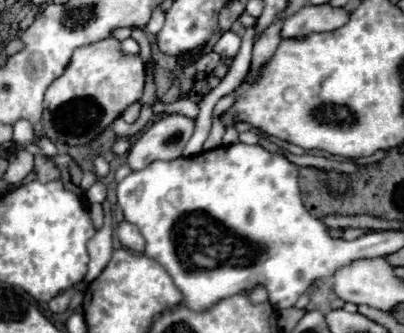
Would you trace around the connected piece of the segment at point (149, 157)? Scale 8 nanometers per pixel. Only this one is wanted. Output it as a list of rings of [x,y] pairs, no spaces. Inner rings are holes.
[[[170,114],[148,130],[128,150],[128,166],[142,170],[154,160],[174,160],[182,156],[186,142],[194,132],[194,120],[182,114]]]

